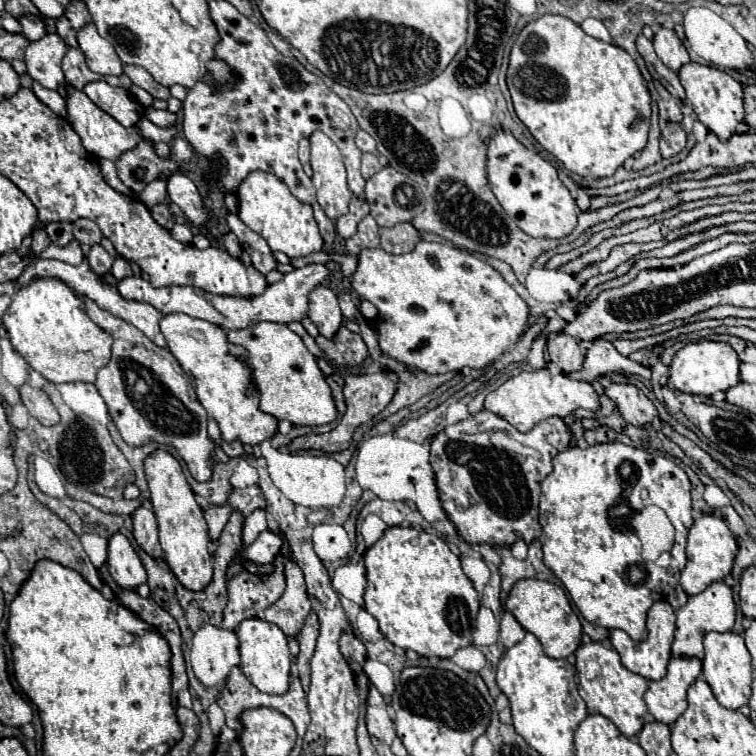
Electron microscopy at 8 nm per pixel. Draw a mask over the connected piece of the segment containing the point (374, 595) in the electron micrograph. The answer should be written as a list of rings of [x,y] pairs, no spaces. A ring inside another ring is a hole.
[[[387,528],[383,536],[365,552],[367,588],[363,608],[377,620],[381,634],[397,648],[413,650],[419,656],[451,658],[459,648],[473,642],[475,618],[479,610],[479,594],[471,580],[461,570],[461,560],[451,552],[445,540],[439,536],[417,532],[415,528]]]

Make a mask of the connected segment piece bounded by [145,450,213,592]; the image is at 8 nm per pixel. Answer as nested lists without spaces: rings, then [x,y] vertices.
[[[157,450],[145,460],[145,474],[151,490],[153,512],[159,522],[159,542],[163,546],[163,558],[175,578],[191,592],[201,592],[213,580],[213,564],[209,554],[209,534],[203,518],[203,510],[197,506],[195,496],[183,476],[181,464],[167,454]]]

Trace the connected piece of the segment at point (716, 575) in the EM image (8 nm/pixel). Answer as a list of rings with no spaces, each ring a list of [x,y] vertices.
[[[703,514],[699,520],[693,522],[689,536],[687,536],[687,566],[681,572],[679,583],[683,590],[693,596],[703,592],[709,584],[723,580],[731,574],[733,560],[737,554],[737,538],[727,528],[727,522],[715,514]]]

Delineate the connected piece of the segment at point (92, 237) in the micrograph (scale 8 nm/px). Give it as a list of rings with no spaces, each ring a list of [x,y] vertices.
[[[85,218],[73,222],[73,234],[81,244],[87,244],[87,246],[95,246],[103,238],[99,226],[93,220],[85,220]]]

